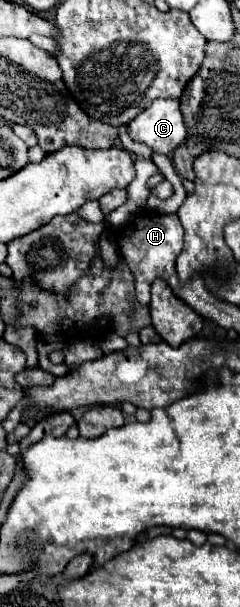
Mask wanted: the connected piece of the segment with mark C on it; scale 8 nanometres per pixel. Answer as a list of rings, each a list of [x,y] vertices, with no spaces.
[[[180,98],[154,100],[128,124],[128,134],[132,140],[146,142],[158,154],[170,154],[186,138]]]

